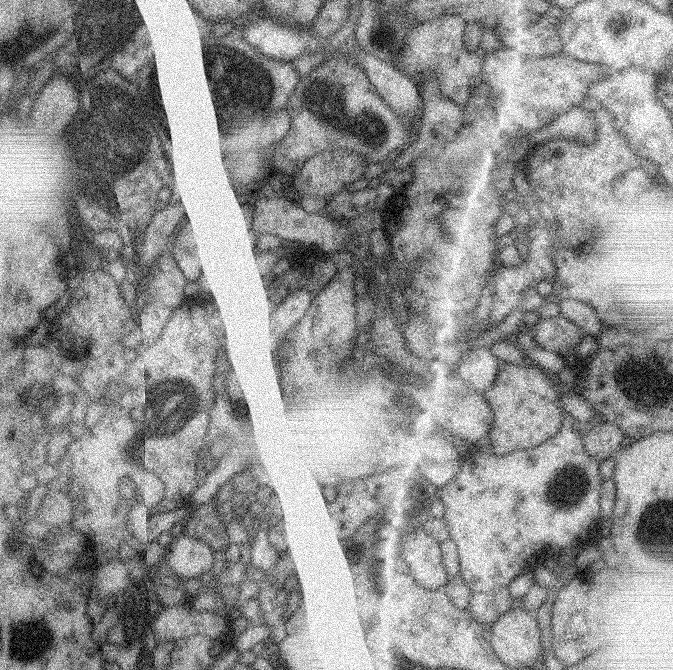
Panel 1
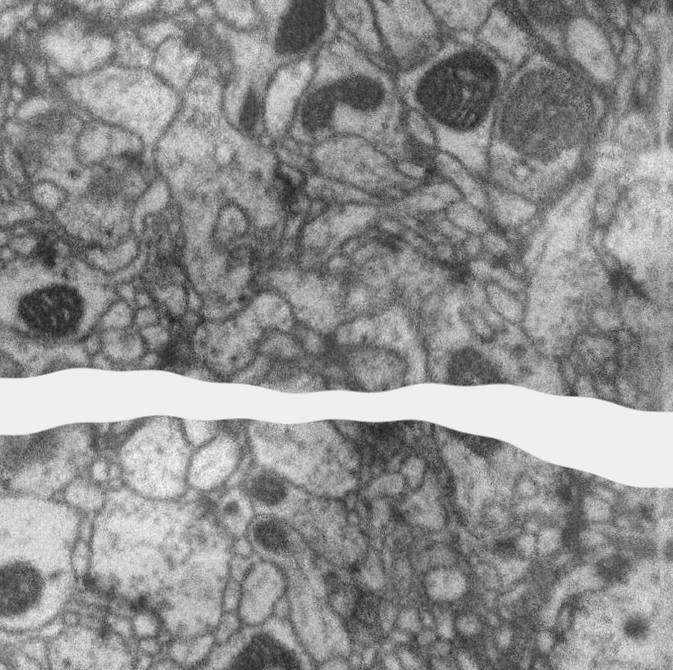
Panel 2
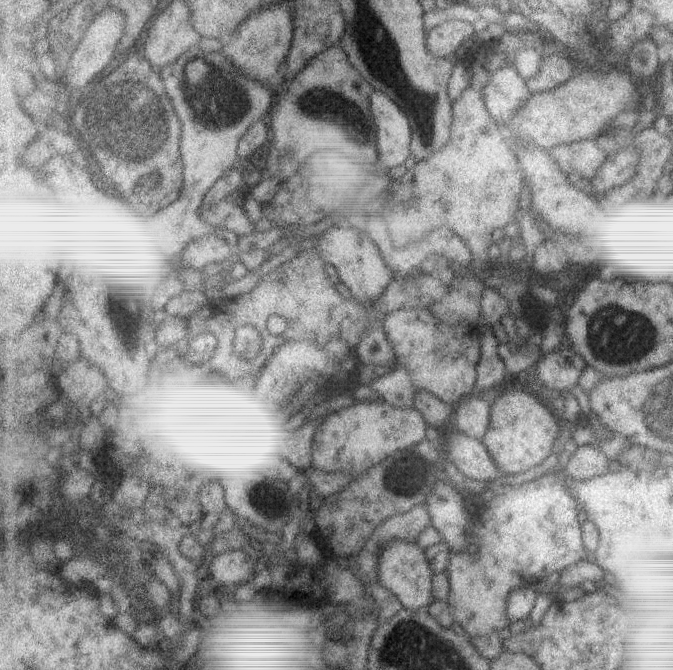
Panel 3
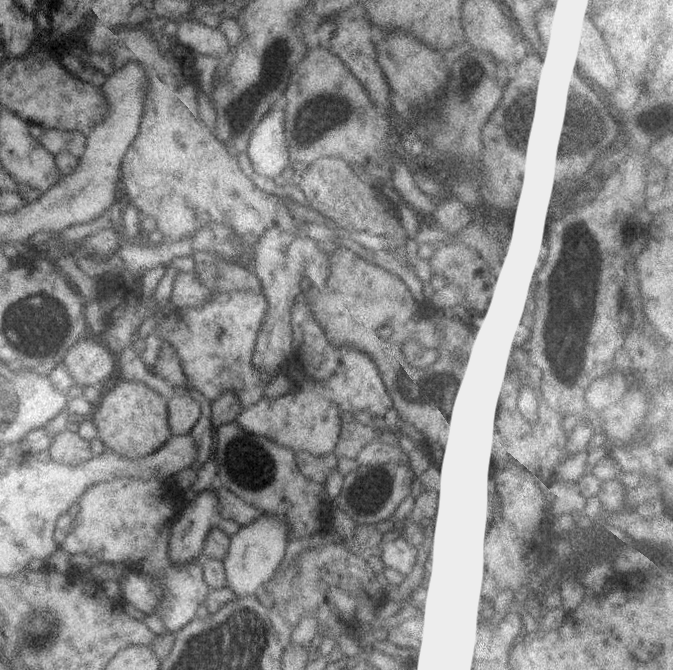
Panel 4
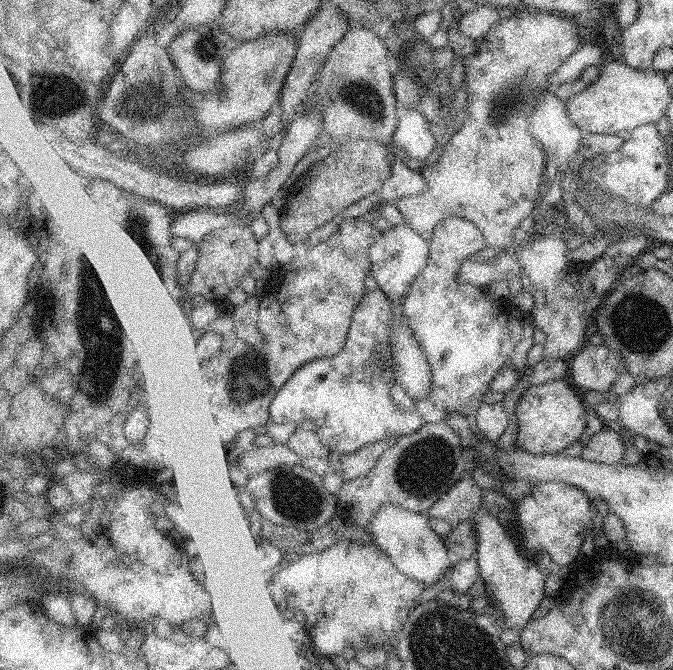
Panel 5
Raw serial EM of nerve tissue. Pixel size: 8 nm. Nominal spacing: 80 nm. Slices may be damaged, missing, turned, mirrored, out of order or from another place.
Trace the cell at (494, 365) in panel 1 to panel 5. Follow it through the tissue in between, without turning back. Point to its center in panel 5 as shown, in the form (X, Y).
(494, 421)

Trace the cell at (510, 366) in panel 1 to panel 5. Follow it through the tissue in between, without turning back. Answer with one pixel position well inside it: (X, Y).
(551, 418)

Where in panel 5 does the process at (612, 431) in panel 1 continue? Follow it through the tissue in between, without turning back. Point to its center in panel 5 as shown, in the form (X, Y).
(606, 447)

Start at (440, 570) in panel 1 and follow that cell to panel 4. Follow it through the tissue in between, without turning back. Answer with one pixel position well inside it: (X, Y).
(254, 553)

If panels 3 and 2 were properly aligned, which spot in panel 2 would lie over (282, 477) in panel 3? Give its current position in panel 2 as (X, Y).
(389, 492)

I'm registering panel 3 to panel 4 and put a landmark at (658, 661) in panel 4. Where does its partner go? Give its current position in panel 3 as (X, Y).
(18, 669)

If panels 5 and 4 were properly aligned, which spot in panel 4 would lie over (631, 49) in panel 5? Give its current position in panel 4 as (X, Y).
(23, 43)

